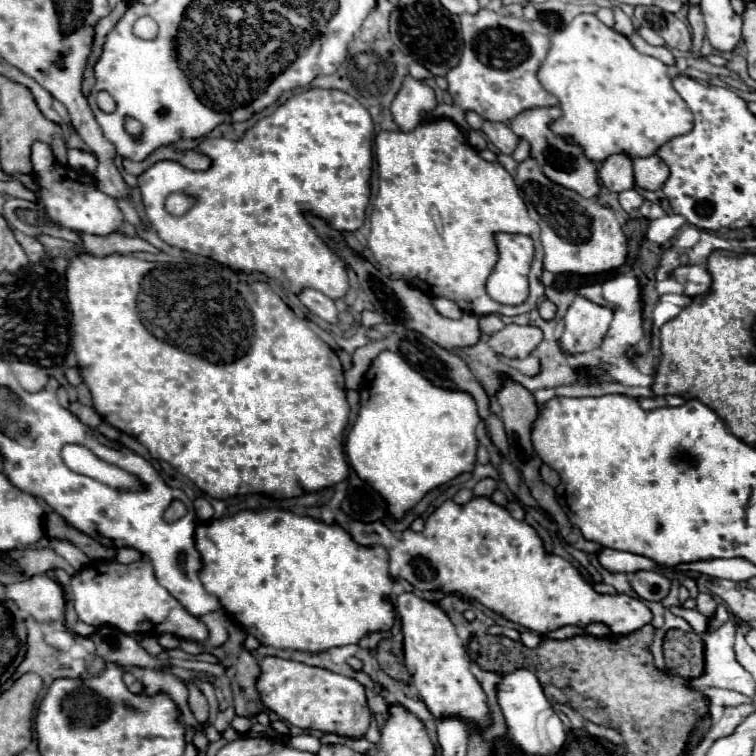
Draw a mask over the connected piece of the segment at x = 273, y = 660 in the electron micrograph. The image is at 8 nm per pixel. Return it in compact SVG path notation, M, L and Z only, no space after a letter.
M265 656L261 660L257 688L263 704L291 726L341 736L363 736L369 728L371 710L367 706L365 688L355 678L347 678L325 668L313 668L295 660Z

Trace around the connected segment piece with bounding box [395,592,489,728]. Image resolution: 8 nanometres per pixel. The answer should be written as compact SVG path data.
M405 592L397 600L397 614L401 616L403 630L403 652L405 666L411 674L411 684L417 688L419 698L427 704L435 718L459 716L463 720L477 722L481 728L489 726L489 708L485 704L485 694L469 672L469 662L465 648L459 642L455 626L447 614L411 592Z

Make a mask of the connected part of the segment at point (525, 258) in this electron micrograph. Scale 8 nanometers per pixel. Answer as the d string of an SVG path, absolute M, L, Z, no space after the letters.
M499 232L493 236L497 244L497 262L487 278L485 290L491 299L507 305L527 300L527 274L533 260L533 242L529 236Z

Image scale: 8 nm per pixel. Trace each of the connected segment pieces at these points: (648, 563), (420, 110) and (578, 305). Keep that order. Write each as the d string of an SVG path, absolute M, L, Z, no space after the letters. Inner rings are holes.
M603 548L599 552L599 562L609 572L637 572L637 570L657 570L657 564L645 556L637 556L631 552L619 552Z
M407 76L391 102L391 114L401 132L411 132L427 114L437 108L435 92L421 80Z
M577 296L563 318L563 334L559 338L559 348L565 354L581 354L599 348L611 320L611 308L593 304L591 300Z

